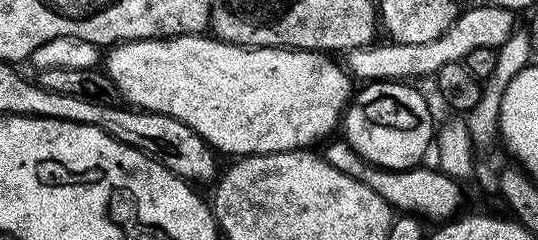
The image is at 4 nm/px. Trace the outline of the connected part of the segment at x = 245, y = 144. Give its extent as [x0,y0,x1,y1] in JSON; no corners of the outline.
[102,34,354,156]

